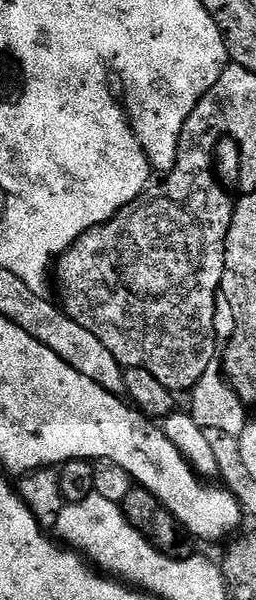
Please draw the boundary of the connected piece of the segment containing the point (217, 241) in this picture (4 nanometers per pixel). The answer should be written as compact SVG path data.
M191 113L194 118L188 116L182 135L178 137L182 162L175 160L174 169L169 171L174 182L166 178L161 183L159 198L131 202L103 226L81 234L56 262L58 290L62 293L60 306L65 314L76 320L80 328L88 328L122 367L145 368L172 392L192 391L216 357L214 305L220 302L222 273L226 267L226 237L235 208L229 192L222 187L236 182L235 175L214 174L210 146L204 150L186 146L186 142L194 142L190 134L198 134L198 126L194 126L198 114Z

